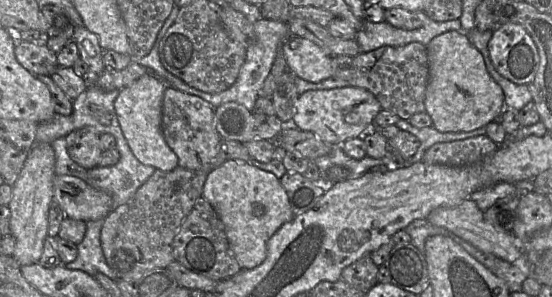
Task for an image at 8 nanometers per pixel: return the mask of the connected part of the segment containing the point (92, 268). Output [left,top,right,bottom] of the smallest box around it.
[62,219,117,281]

